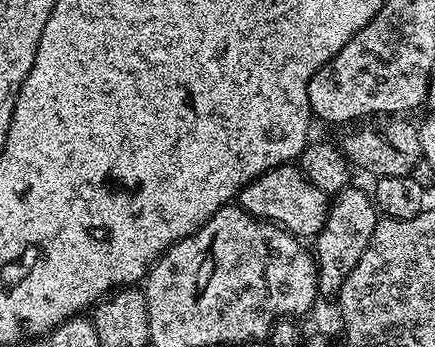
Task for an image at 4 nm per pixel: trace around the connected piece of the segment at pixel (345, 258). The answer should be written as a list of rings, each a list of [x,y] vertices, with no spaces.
[[[350,184],[345,190],[332,195],[327,220],[321,231],[315,235],[317,288],[322,295],[340,295],[343,280],[347,280],[347,276],[351,276],[355,264],[359,264],[359,260],[363,257],[363,252],[367,252],[371,232],[375,232],[375,224],[379,221],[379,211],[373,205],[372,197],[366,191],[364,194],[363,191],[356,190],[355,186]]]

